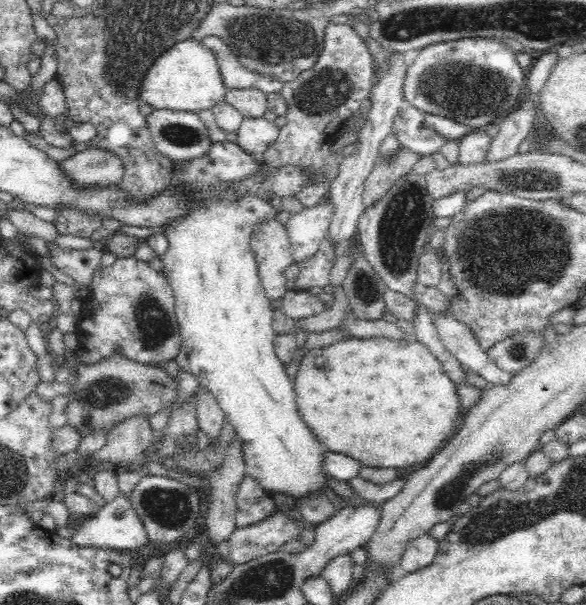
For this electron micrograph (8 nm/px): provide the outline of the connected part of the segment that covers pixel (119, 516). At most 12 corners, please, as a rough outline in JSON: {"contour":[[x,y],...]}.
{"contour":[[127,495],[73,525],[80,547],[140,551],[151,544]]}

